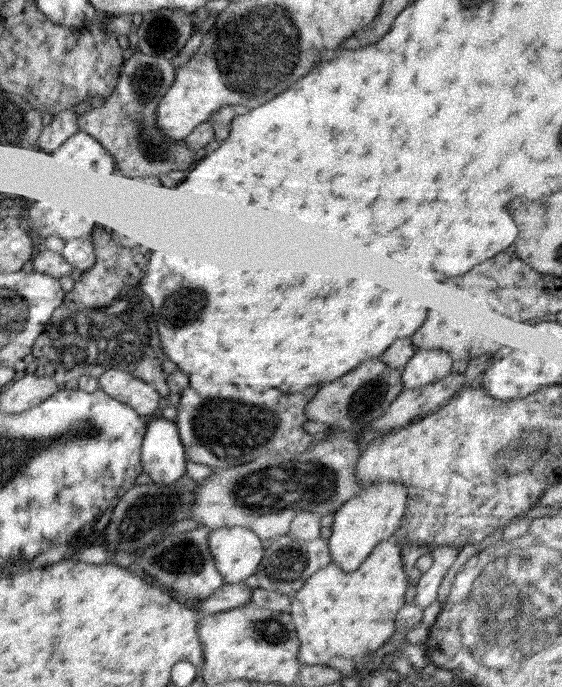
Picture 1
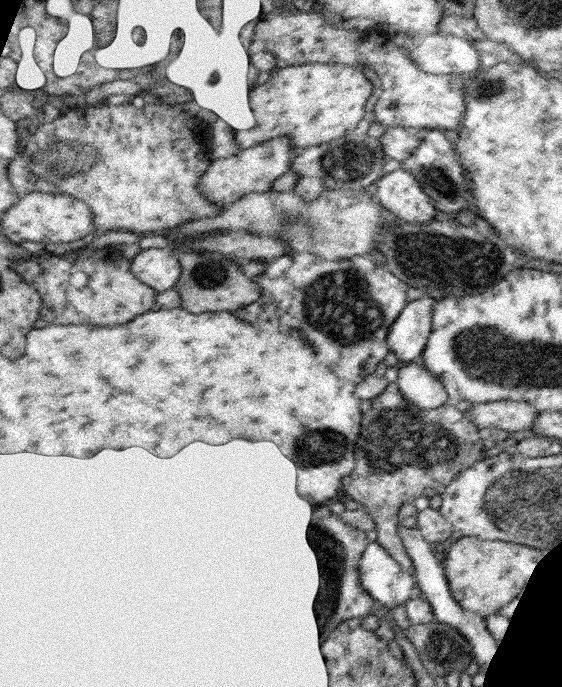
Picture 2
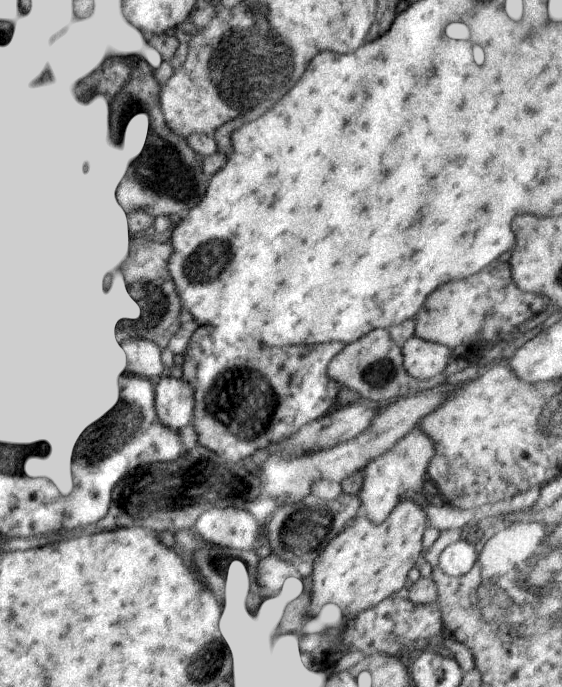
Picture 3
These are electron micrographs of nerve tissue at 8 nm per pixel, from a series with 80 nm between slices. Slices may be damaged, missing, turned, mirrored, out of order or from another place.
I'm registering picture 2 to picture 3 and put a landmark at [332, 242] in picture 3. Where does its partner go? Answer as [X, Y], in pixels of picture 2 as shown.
[191, 413]

